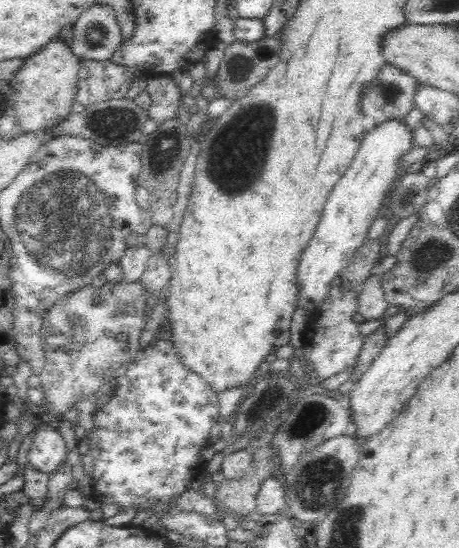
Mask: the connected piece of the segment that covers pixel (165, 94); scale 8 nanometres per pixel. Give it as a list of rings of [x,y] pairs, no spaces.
[[[147,75],[146,90],[151,97],[151,105],[146,110],[146,117],[161,125],[175,118],[179,100],[183,98],[175,81],[169,75]]]

